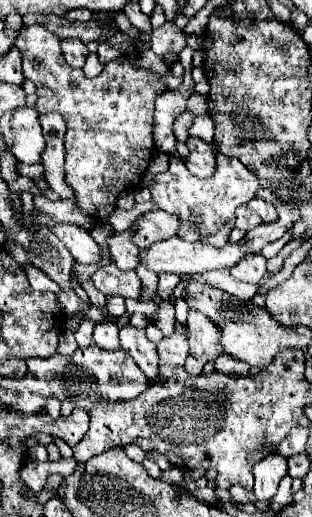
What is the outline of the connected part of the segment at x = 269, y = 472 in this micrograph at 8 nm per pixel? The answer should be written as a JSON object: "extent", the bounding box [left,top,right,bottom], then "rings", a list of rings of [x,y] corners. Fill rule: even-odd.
{"extent":[253,454,287,500],"rings":[[[269,454],[253,466],[255,486],[253,494],[257,500],[271,500],[277,494],[281,478],[287,474],[287,458],[279,454]]]}

